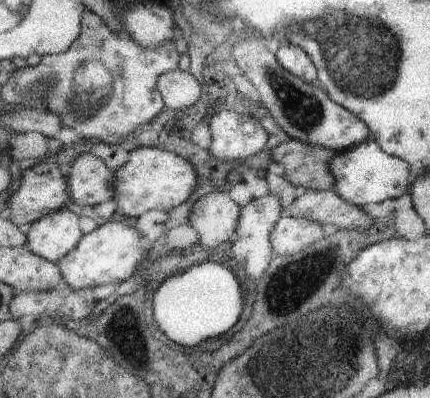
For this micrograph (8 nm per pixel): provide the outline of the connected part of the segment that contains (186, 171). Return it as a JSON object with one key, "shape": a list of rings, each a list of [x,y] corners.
{"shape":[[[154,147],[134,149],[129,152],[128,161],[115,173],[112,199],[117,205],[115,211],[117,215],[126,215],[126,217],[135,217],[136,219],[155,209],[168,212],[170,209],[182,205],[192,195],[196,181],[198,181],[198,177],[196,177],[194,166],[178,154]]]}

